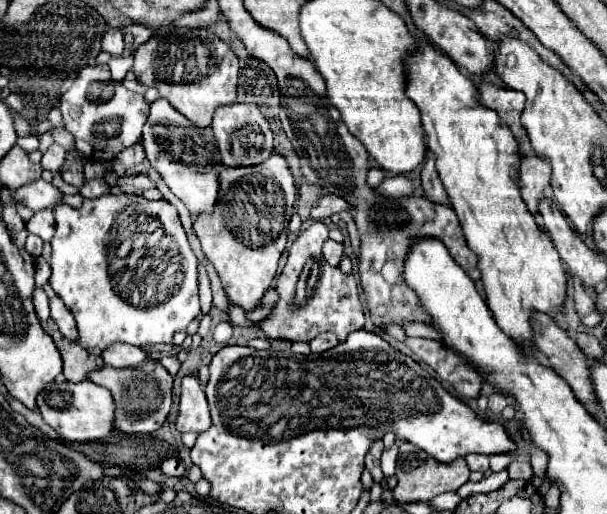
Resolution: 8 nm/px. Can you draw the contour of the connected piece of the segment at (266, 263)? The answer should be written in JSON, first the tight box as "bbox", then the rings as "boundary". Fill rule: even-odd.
{"bbox":[193,154,299,310],"boundary":[[[281,154],[269,156],[263,164],[251,168],[227,168],[219,172],[219,200],[211,214],[199,214],[193,230],[201,242],[205,256],[215,266],[229,302],[243,310],[253,310],[261,296],[269,290],[279,258],[287,242],[287,224],[299,198],[297,182],[291,174],[287,158]],[[223,216],[245,216],[243,230],[229,230]]]}

